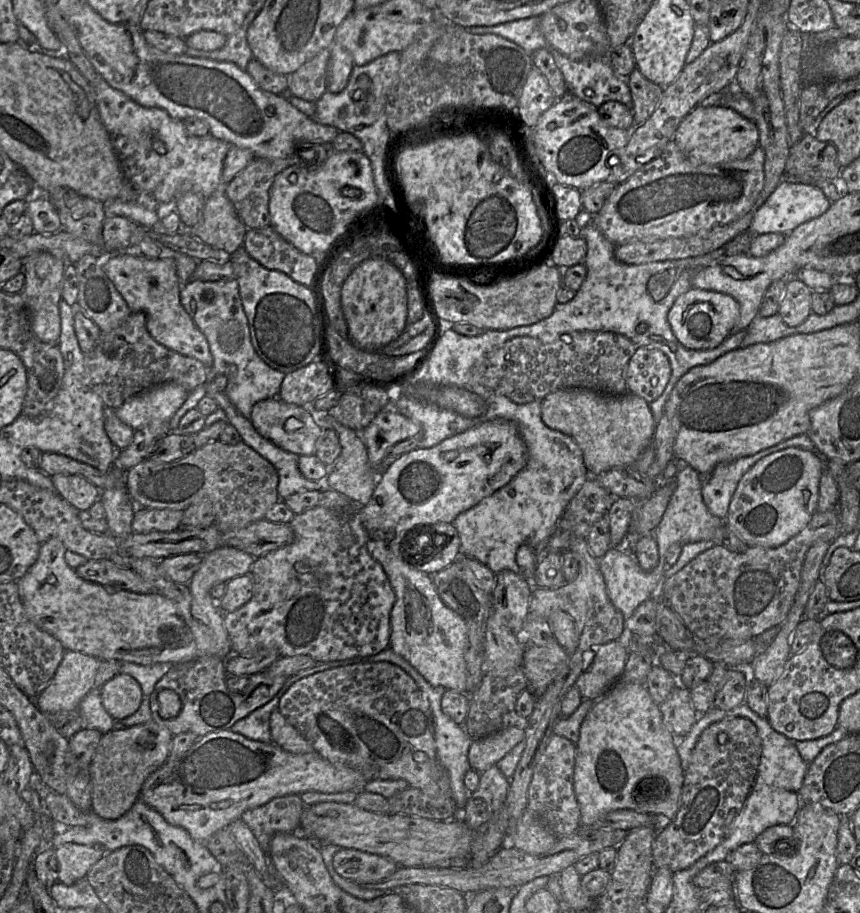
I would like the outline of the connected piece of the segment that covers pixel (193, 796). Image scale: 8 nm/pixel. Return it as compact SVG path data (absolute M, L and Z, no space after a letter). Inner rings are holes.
M229 729L208 733L183 754L168 756L164 764L144 781L139 799L159 812L169 824L185 829L194 840L205 844L215 832L240 819L246 810L262 806L274 798L308 791L329 794L363 791L367 782L360 772L331 763L316 752L293 754L272 742L251 740Z

